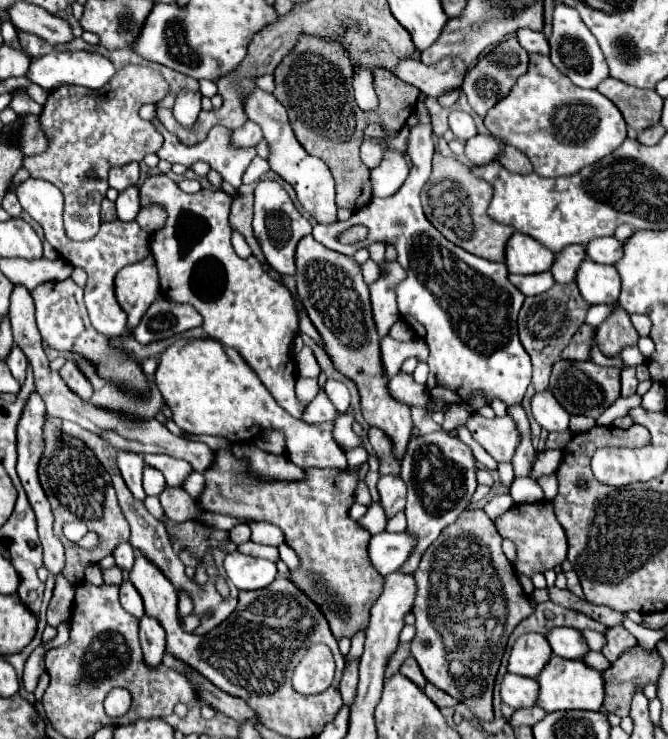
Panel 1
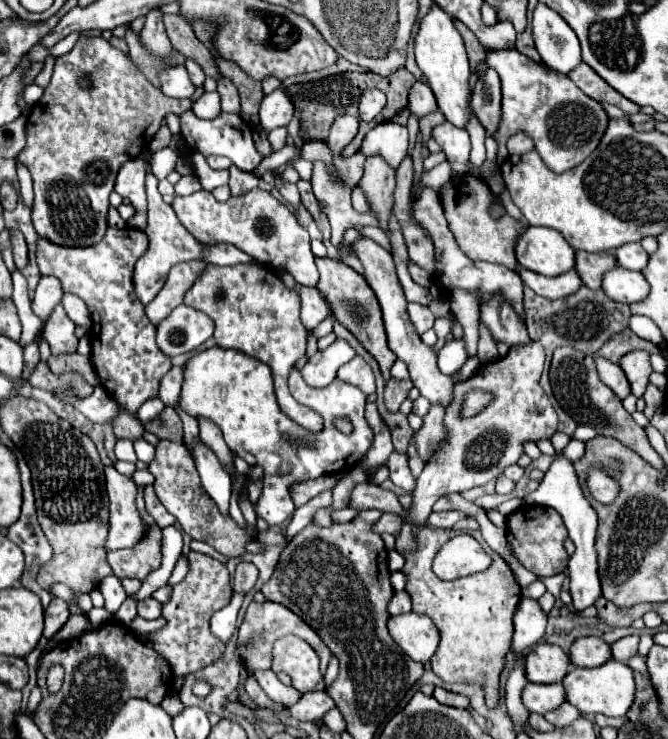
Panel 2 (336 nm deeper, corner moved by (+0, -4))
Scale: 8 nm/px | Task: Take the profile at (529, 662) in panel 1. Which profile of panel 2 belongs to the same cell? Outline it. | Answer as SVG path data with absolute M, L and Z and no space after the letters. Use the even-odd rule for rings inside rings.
M548 642L536 644L526 656L526 666L524 666L528 682L536 684L562 682L568 668L570 668L568 654L560 646Z

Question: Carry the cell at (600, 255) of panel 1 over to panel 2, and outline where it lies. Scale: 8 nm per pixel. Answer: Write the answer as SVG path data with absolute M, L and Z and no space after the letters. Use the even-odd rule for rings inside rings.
M626 244L614 250L618 266L626 270L642 270L648 264L648 254L642 250L640 244Z

